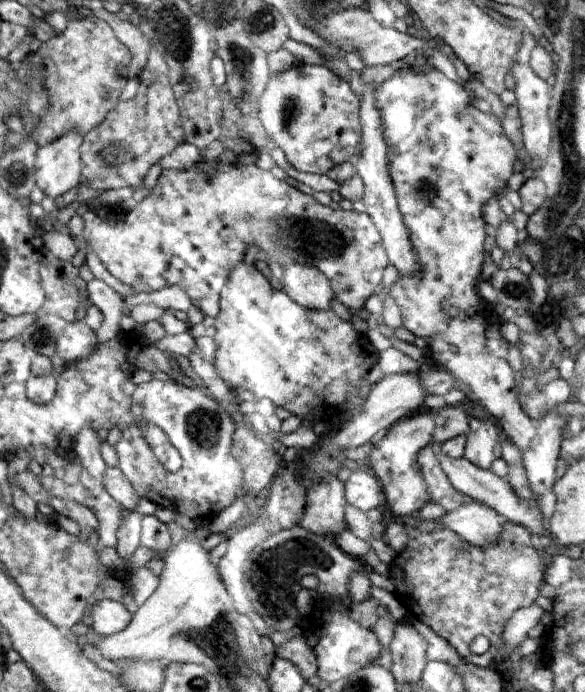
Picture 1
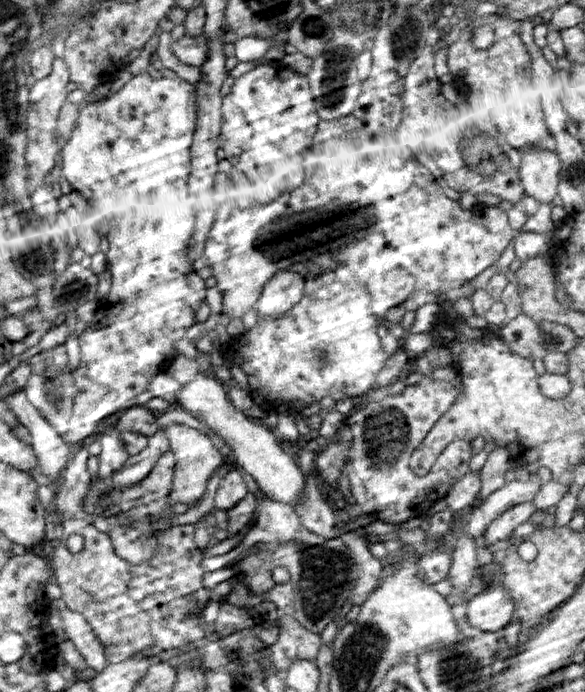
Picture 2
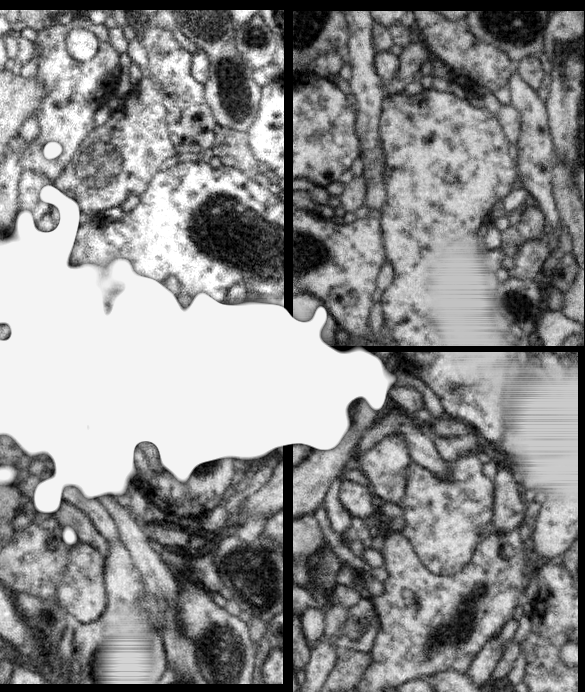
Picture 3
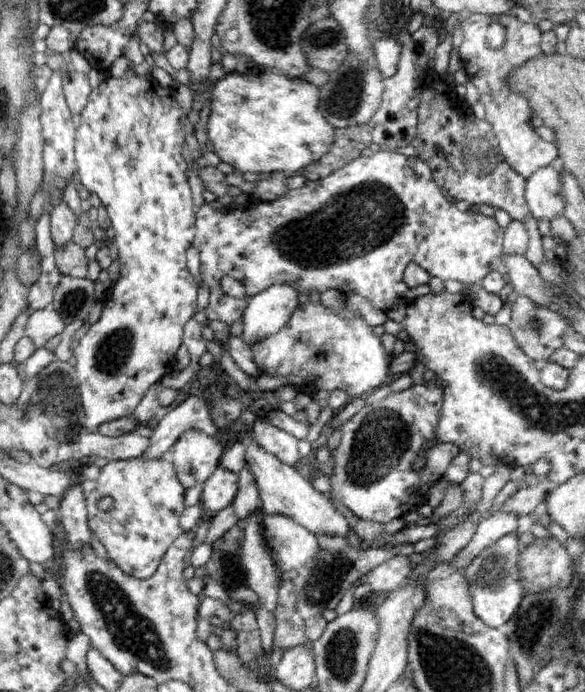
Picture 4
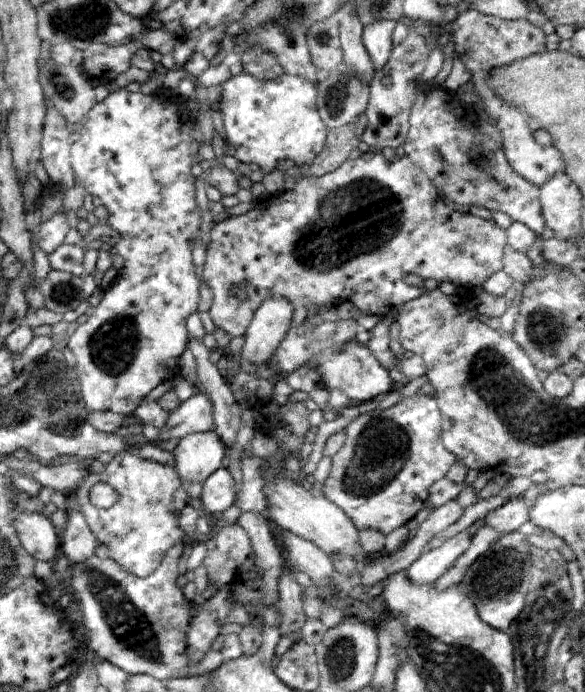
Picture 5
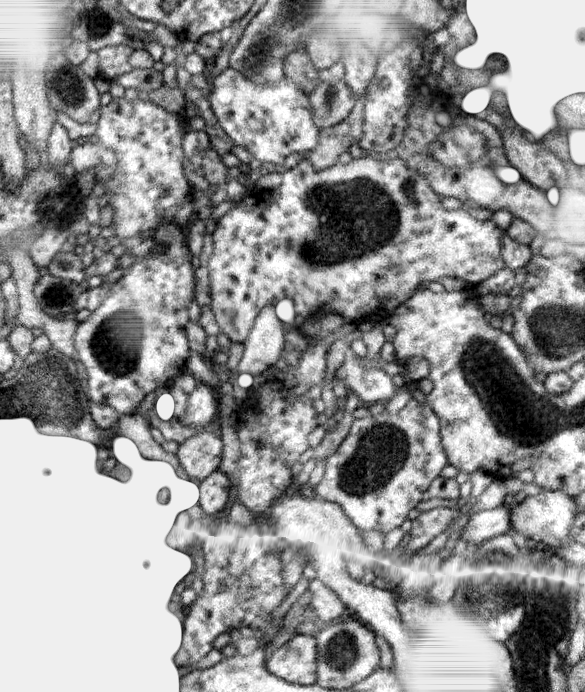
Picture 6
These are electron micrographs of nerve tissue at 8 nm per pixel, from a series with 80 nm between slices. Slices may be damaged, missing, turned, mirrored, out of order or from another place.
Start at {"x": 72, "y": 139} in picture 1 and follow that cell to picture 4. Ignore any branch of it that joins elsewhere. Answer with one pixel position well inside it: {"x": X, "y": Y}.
{"x": 543, "y": 191}

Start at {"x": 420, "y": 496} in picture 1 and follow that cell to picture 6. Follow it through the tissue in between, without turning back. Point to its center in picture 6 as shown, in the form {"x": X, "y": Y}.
{"x": 201, "y": 456}

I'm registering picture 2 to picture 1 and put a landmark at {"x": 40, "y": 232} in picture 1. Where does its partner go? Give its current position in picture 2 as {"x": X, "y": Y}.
{"x": 551, "y": 230}

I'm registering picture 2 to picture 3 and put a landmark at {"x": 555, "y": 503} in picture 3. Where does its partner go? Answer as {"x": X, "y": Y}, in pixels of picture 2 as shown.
{"x": 28, "y": 496}

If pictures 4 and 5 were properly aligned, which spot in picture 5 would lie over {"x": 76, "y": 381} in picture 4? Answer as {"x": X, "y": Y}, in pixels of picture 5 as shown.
{"x": 72, "y": 373}

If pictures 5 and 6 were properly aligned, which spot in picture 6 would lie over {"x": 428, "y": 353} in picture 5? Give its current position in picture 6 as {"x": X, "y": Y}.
{"x": 424, "y": 354}

